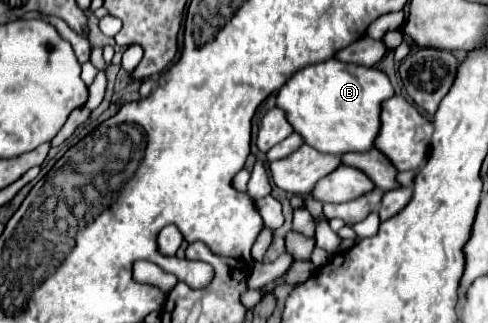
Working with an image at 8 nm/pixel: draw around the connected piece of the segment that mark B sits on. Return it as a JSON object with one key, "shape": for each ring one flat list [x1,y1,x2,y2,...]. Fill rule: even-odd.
{"shape":[[327,59,311,63,293,73,277,91,277,107,285,111,293,131,303,137,307,145,321,153,343,155,349,151,373,149,373,137,379,131,381,101,393,97,389,77,376,67,363,67]]}

